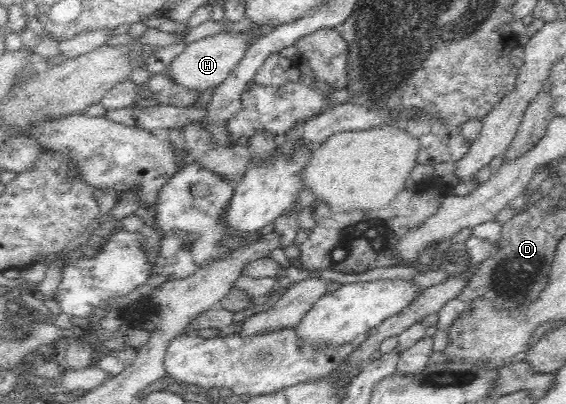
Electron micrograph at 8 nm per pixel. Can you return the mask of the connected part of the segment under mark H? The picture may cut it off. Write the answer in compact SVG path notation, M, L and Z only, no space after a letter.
M258 24L253 26L247 32L219 32L213 36L202 38L194 43L187 45L186 50L180 53L172 63L167 67L168 73L174 82L188 91L202 93L210 89L215 90L234 72L240 61L245 57L245 52L252 43L250 33L259 33L259 35L268 35L274 27L270 24Z

